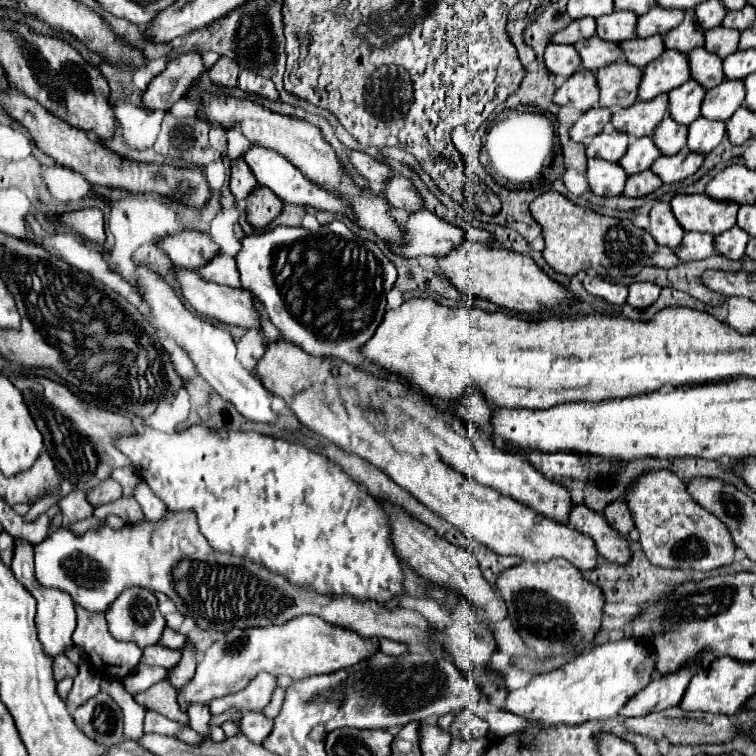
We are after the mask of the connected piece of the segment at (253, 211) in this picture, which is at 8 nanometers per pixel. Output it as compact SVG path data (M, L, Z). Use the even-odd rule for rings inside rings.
M257 186L249 196L247 196L247 206L245 206L245 214L247 214L247 222L253 226L253 228L267 228L275 216L279 216L281 212L281 206L283 202L271 194L271 190L263 188L263 186Z

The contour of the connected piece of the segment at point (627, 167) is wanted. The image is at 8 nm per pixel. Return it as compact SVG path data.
M643 136L643 138L637 138L629 144L625 156L619 160L619 166L627 172L627 176L633 176L633 174L639 174L643 170L649 170L651 164L659 158L659 150L657 146L653 144L651 136Z

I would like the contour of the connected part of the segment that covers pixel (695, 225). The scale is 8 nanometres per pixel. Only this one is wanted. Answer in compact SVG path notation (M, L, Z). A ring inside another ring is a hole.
M681 194L671 200L671 210L681 228L685 228L687 232L695 230L719 236L727 228L735 226L739 206L733 202L711 200L705 194Z

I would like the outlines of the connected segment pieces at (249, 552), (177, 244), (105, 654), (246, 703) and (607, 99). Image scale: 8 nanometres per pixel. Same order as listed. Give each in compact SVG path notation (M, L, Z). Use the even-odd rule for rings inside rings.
M195 424L191 428L185 428L181 432L173 432L173 434L165 434L165 432L157 432L149 426L145 426L141 432L129 434L129 436L117 436L115 438L115 446L129 458L129 464L135 468L135 472L149 484L149 488L167 504L169 510L177 512L177 510L193 510L197 516L197 524L199 524L199 532L207 538L207 542L211 544L211 548L219 550L219 552L229 552L235 556L243 556L249 560L255 560L257 564L269 568L275 574L283 574L287 576L289 582L299 584L299 586L309 586L311 590L319 592L319 594L351 594L355 598L367 598L367 600L375 600L375 602L385 602L389 598L393 598L397 592L401 592L401 582L403 582L403 574L401 574L401 566L399 560L395 556L393 544L389 540L391 528L387 522L387 514L383 512L379 500L375 500L365 486L355 484L337 464L333 464L331 460L327 460L325 456L307 450L305 446L281 440L281 438L271 438L265 434L257 434L257 432L233 432L233 430L213 430L201 424Z
M181 232L167 240L159 240L157 244L169 254L173 266L187 270L203 268L203 264L219 252L219 246L205 232Z
M77 606L75 610L77 610L77 628L73 632L73 644L81 646L89 656L93 656L93 664L101 666L109 676L115 676L117 680L123 680L127 674L131 674L133 668L141 660L139 646L131 644L131 642L115 640L107 630L107 620L105 620L103 614L91 614L91 612L83 610L81 606Z
M261 672L259 676L255 676L255 680L251 680L251 684L247 684L247 688L239 690L237 694L231 694L231 696L225 696L219 700L211 700L209 710L213 716L229 710L231 706L261 712L269 704L273 690L275 690L275 676Z
M619 60L615 64L599 68L595 74L599 84L599 106L601 108L629 108L637 102L637 88L641 70Z

